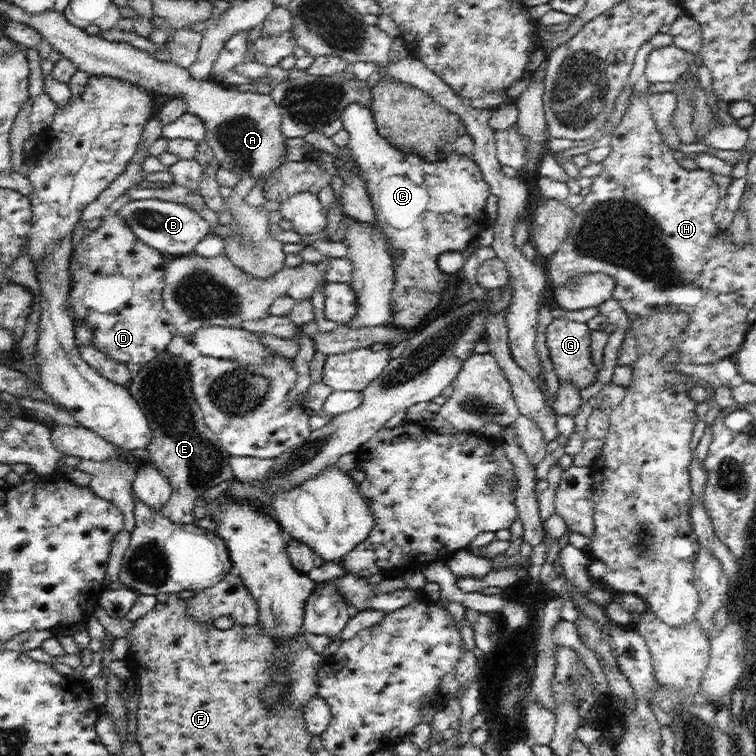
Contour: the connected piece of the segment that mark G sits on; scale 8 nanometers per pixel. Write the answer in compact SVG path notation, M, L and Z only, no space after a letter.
M556 319L547 329L547 346L558 381L562 386L572 386L581 391L598 380L602 367L592 360L592 333L587 324Z

